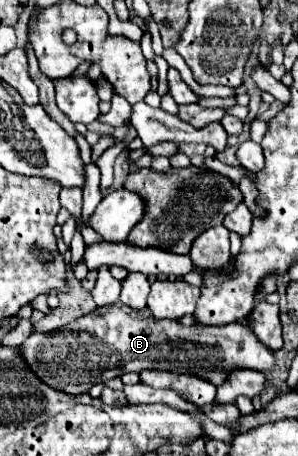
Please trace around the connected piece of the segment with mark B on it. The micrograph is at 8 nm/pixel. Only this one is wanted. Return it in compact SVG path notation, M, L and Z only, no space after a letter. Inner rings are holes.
M117 301L112 305L97 307L95 311L51 331L31 333L19 347L27 367L49 387L67 395L87 393L95 383L105 381L107 373L119 377L129 371L175 371L205 377L213 385L225 381L229 367L247 367L269 371L275 365L275 355L265 349L253 331L243 323L229 325L191 325L185 327L177 321L155 319L149 309L133 313L127 305ZM203 347L203 355L201 355Z

